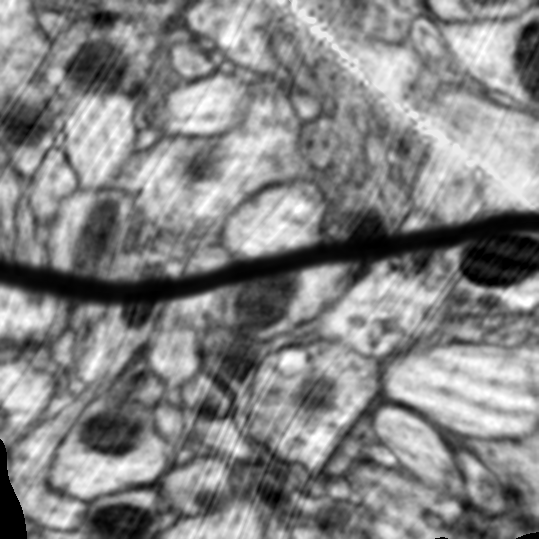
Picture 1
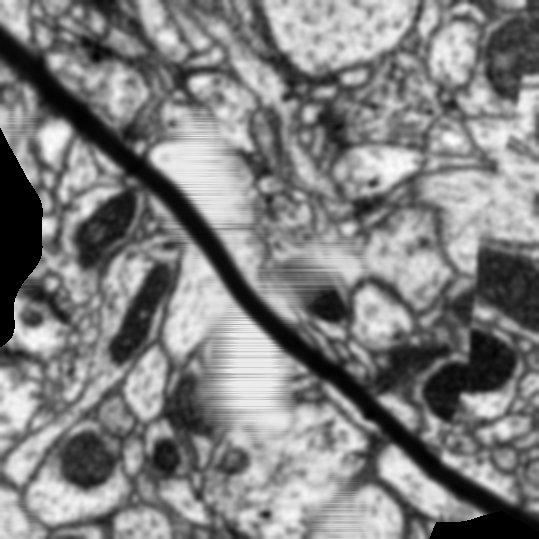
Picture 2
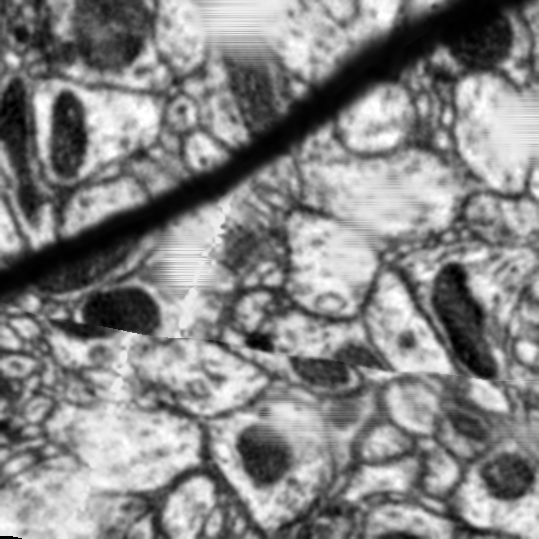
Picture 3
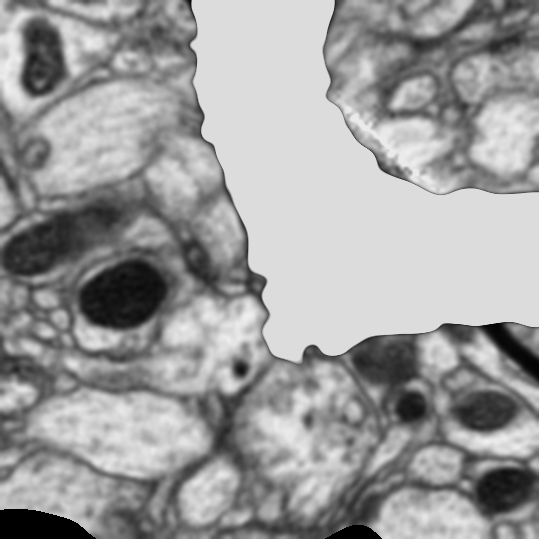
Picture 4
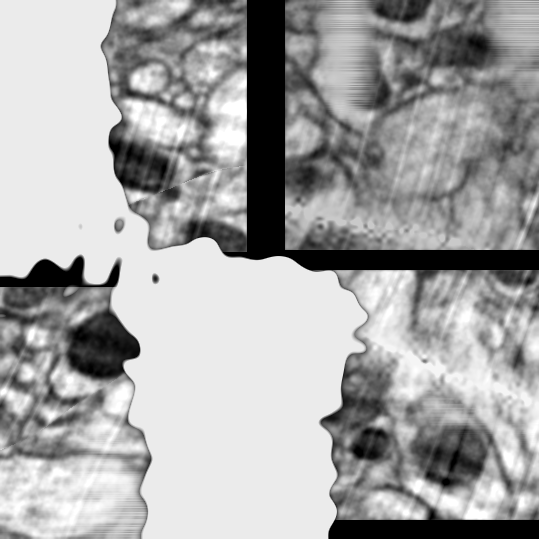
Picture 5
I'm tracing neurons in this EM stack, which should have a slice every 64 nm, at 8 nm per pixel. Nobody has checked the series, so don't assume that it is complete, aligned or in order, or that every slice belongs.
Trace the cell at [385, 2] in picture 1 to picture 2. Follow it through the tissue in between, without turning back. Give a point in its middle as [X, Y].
[399, 110]

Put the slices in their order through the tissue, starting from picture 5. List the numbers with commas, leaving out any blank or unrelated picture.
5, 4, 2, 1, 3

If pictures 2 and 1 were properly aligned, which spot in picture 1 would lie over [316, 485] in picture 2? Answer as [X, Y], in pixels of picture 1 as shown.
[334, 409]

